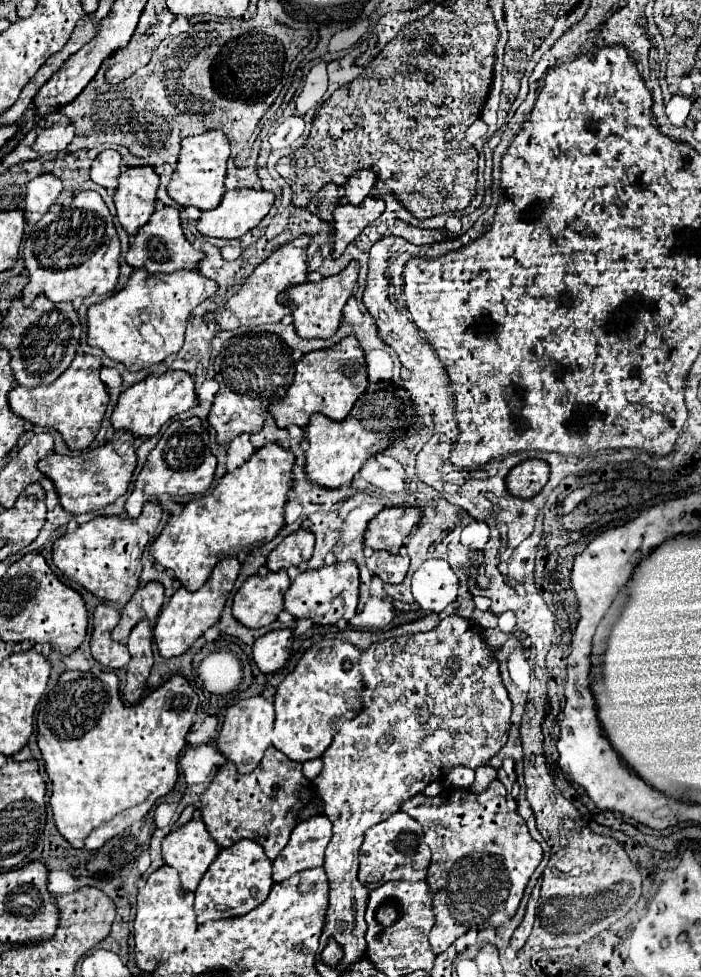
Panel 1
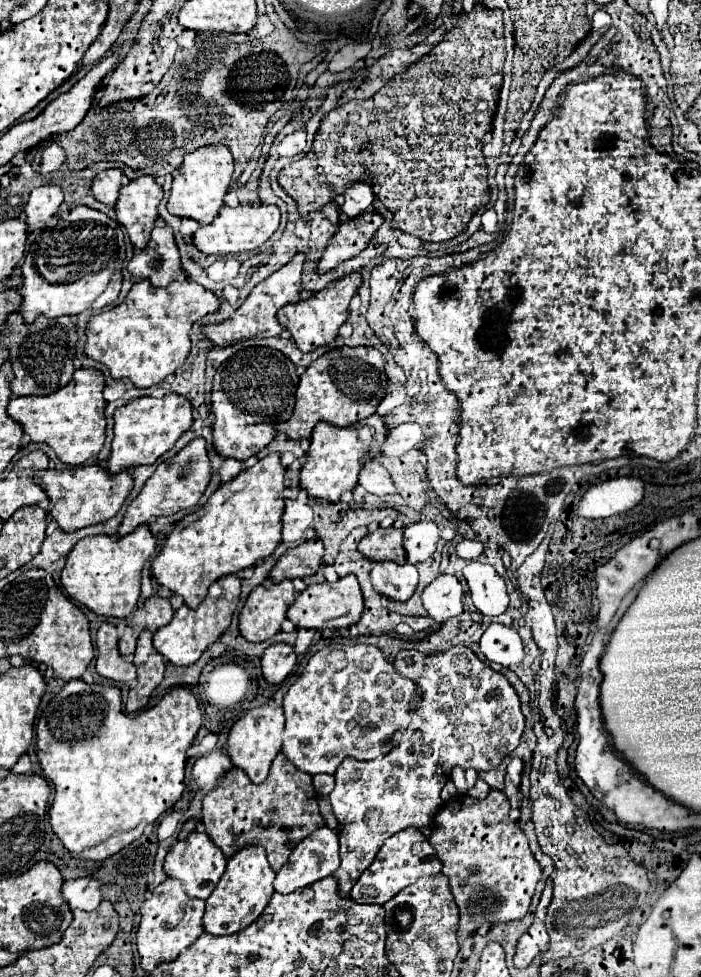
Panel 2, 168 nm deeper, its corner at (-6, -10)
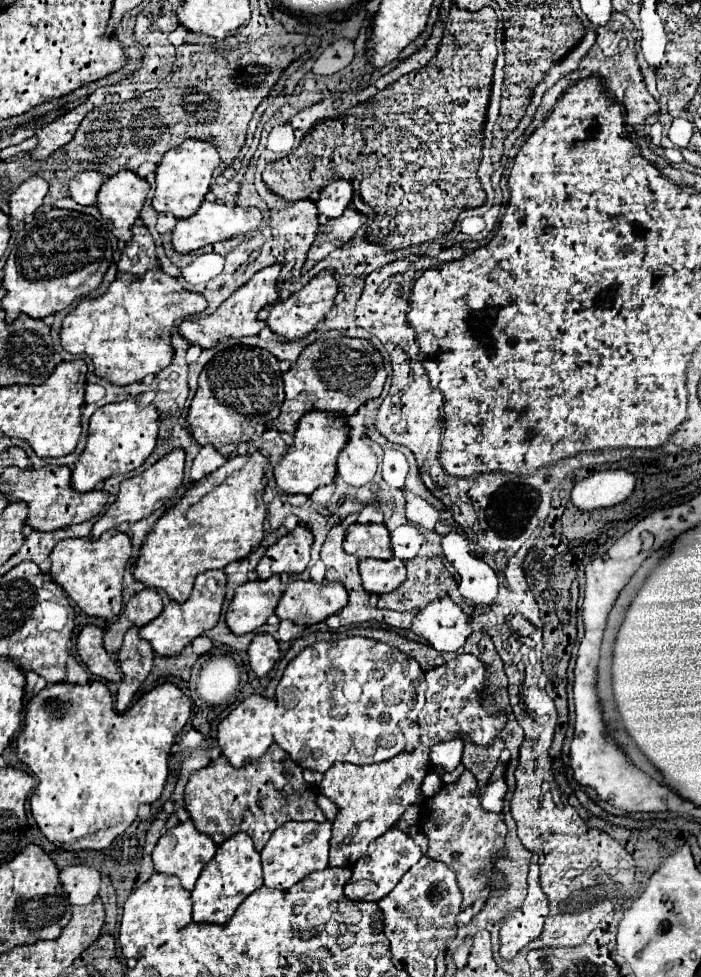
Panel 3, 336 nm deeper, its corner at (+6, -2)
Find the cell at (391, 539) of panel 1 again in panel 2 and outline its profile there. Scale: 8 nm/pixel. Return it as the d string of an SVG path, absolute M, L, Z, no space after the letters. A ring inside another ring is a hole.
M378 528L376 532L364 536L358 542L358 550L374 562L384 562L384 560L392 560L396 564L404 564L406 562L406 550L402 548L402 528Z

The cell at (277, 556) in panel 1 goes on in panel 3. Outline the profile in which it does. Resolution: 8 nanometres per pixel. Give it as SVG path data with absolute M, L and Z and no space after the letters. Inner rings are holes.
M298 526L294 532L282 536L276 544L272 544L264 558L258 562L256 572L258 578L270 578L272 574L300 574L308 566L310 546L314 542L312 532L306 526Z

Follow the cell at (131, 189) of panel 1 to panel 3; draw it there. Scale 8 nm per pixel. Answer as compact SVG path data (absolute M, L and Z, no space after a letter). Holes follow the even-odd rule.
M122 170L102 184L98 192L98 210L112 222L118 240L130 240L130 228L140 216L148 190L148 182L130 170Z

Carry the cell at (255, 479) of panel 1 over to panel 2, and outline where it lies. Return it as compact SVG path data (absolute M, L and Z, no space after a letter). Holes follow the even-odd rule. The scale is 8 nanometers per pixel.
M268 454L266 458L258 460L252 468L242 470L234 480L222 484L208 498L208 502L198 512L192 514L192 516L196 516L196 520L192 520L192 516L190 516L190 520L184 526L178 524L168 534L160 554L152 562L152 576L158 580L158 584L168 588L170 592L182 596L188 608L198 608L200 602L206 598L208 586L214 580L218 580L226 574L236 574L238 570L250 568L250 566L258 564L260 560L268 558L280 544L282 514L284 514L284 474L286 474L286 470L280 464L280 456Z

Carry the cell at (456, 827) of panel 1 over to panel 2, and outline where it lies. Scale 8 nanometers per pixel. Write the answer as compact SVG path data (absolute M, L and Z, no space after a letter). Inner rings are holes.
M490 790L484 800L460 796L446 802L432 822L430 844L442 862L442 874L448 876L454 900L460 908L458 940L474 934L484 922L512 922L528 914L528 906L538 880L540 864L528 848L520 826L508 816L510 804L504 792Z

